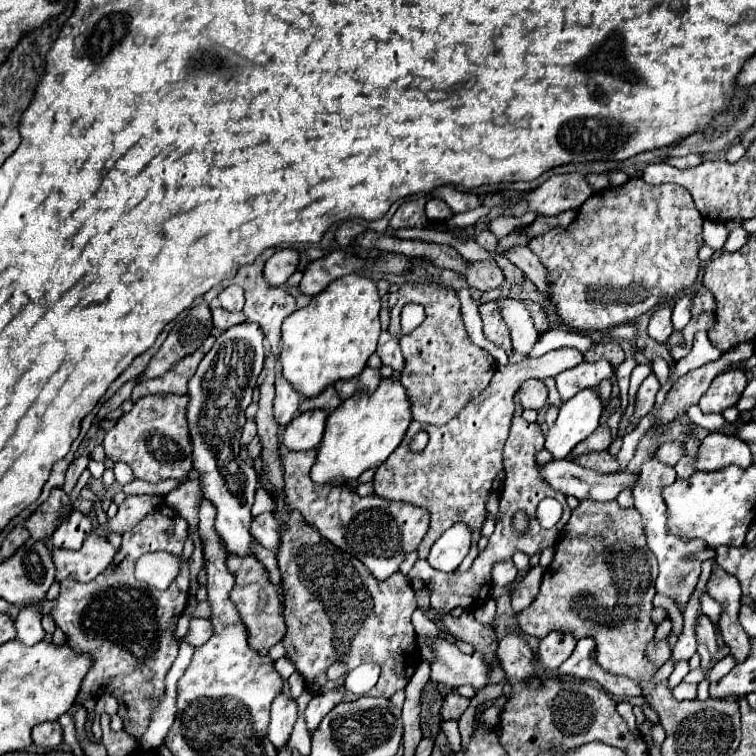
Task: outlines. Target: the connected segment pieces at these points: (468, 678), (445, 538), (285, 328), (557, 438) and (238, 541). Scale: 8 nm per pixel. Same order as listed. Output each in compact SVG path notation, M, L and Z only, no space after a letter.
M418 637L418 645L430 643L436 653L436 661L430 665L436 671L436 681L444 685L472 685L478 691L488 683L488 665L480 653L464 655L456 645L438 637Z
M454 525L434 543L428 555L428 563L442 573L452 573L464 561L468 549L470 549L470 529L466 529L464 525Z
M344 275L342 279L336 279L332 285L328 285L322 293L312 297L312 303L308 307L302 307L294 311L286 321L282 323L282 349L280 349L280 363L282 363L282 377L290 381L296 393L302 397L318 397L328 385L334 385L342 379L354 379L358 377L368 357L376 351L378 335L380 335L380 295L376 289L376 283L372 279L366 279L362 275Z
M592 389L576 393L570 401L562 403L556 423L546 433L544 447L554 459L566 459L580 441L596 431L602 409L604 405Z
M240 323L230 329L226 329L214 343L214 347L204 355L200 361L196 373L188 381L188 407L186 407L186 419L188 419L188 429L190 429L190 441L192 441L192 463L194 469L198 471L198 481L200 481L200 493L204 499L208 499L216 507L216 523L214 529L216 533L226 541L228 551L244 557L250 555L250 521L252 513L250 507L254 503L254 491L258 485L256 469L242 461L238 457L240 449L240 435L242 435L242 425L246 423L244 411L252 403L252 391L254 391L254 381L262 371L264 365L264 333L258 323Z

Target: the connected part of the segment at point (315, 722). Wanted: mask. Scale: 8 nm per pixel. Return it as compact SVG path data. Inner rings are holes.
M336 689L334 693L324 693L322 697L312 697L312 701L304 709L306 729L310 733L314 733L316 727L320 725L320 721L326 717L326 713L338 705L336 699L342 699L342 695L344 695L344 689Z

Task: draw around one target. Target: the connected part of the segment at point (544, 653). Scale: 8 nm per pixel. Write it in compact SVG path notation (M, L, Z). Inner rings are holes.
M552 631L540 641L538 649L538 661L544 669L558 669L574 651L576 637L572 633Z

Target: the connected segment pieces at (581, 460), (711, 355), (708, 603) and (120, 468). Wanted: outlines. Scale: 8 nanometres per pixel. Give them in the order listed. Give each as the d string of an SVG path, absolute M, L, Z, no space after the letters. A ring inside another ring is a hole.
M600 451L600 453L590 453L590 455L582 455L578 459L572 459L574 463L586 467L586 469L594 469L600 473L614 473L620 471L620 465L616 461L614 455L610 455L608 451Z
M698 331L698 333L694 335L694 347L692 347L692 351L690 351L684 359L680 359L680 361L676 363L676 371L674 371L672 383L674 383L678 377L686 375L688 371L692 371L692 369L696 369L696 367L700 367L700 365L704 365L704 363L716 361L716 359L720 359L720 357L722 357L722 351L716 349L716 347L708 341L706 331Z
M704 595L704 597L702 597L702 611L704 611L704 615L708 615L714 623L716 623L716 621L720 619L720 615L722 615L720 603L714 601L710 595Z
M116 461L116 463L114 463L114 475L116 475L116 481L118 481L120 485L126 485L126 483L134 481L134 475L132 475L130 465L126 465L126 463L122 463L122 461Z

